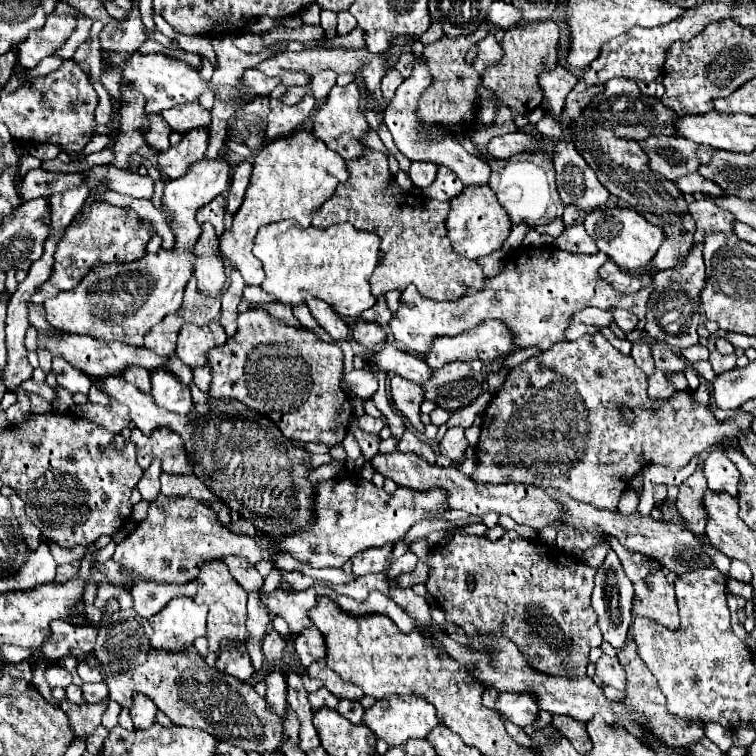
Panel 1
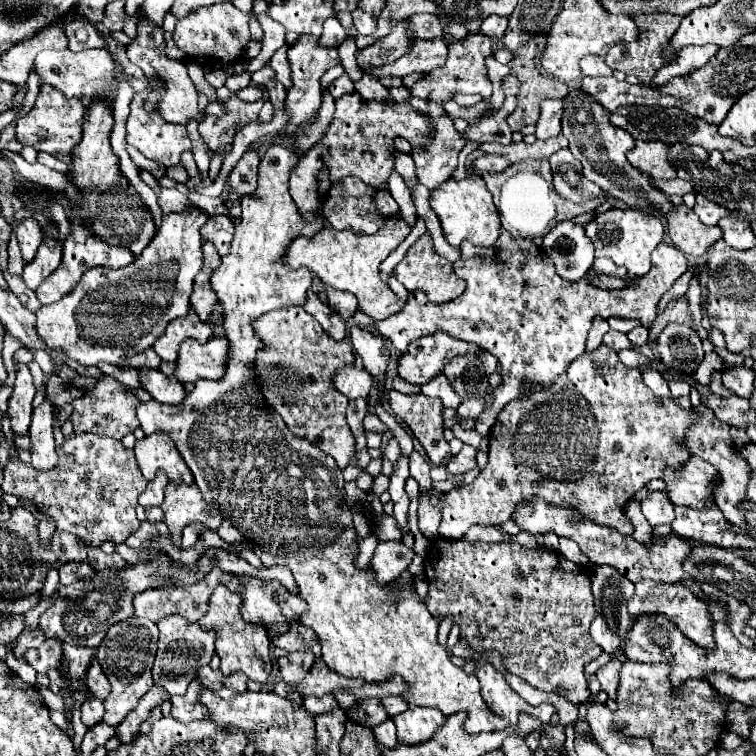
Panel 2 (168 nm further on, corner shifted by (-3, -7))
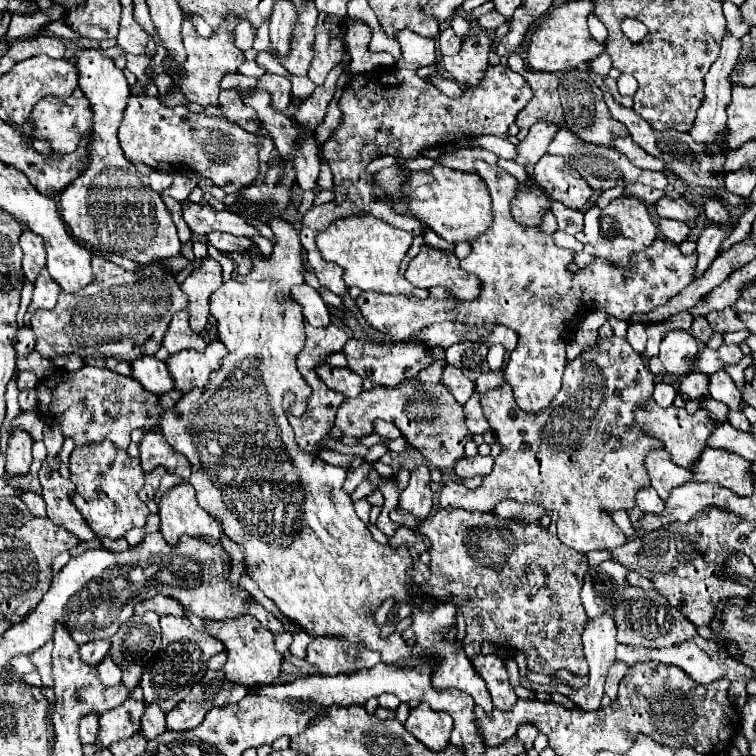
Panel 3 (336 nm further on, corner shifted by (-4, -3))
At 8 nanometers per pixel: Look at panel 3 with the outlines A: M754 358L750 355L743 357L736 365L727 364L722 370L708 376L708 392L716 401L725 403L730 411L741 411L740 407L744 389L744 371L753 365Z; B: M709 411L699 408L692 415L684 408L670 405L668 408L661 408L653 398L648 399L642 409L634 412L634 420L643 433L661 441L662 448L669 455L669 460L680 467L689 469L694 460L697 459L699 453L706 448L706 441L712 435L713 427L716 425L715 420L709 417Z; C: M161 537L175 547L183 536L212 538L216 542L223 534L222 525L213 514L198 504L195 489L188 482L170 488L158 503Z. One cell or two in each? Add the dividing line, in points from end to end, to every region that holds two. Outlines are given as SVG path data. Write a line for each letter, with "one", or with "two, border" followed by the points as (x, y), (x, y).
A: two, border (722, 370), (730, 376), (733, 384), (740, 392)
B: one
C: one

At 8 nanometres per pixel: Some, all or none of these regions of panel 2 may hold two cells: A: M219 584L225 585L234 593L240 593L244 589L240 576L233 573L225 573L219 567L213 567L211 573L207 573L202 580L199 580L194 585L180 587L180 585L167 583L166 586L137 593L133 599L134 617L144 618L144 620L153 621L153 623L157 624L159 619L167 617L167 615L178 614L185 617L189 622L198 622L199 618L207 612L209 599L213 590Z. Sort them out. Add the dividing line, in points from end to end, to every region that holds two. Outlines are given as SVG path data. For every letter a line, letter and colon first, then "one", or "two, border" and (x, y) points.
A: one

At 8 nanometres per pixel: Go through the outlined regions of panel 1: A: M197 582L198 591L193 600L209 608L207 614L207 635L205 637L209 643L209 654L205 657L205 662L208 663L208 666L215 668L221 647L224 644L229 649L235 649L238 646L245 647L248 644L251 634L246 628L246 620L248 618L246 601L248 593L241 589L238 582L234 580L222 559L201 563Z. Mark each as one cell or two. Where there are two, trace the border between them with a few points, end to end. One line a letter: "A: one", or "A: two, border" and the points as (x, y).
A: one

